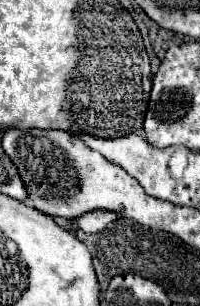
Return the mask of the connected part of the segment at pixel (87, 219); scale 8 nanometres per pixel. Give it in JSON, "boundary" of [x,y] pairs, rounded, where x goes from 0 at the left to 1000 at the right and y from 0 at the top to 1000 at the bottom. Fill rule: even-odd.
{"boundary":[[[445,690],[385,716],[385,735],[425,761],[485,761],[485,755],[525,748],[575,716],[585,716],[585,703],[555,690]]]}

